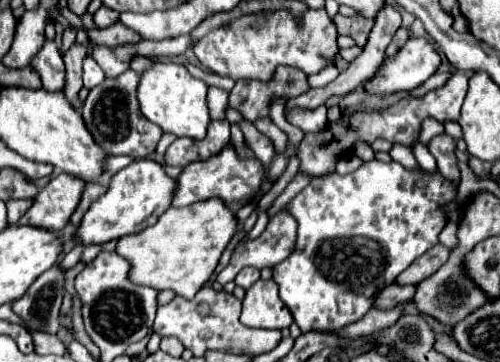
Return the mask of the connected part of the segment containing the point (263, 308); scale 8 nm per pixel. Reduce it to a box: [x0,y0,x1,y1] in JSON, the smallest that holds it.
[240,279,292,329]

